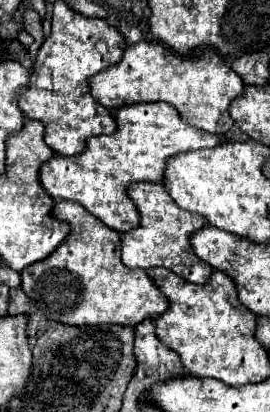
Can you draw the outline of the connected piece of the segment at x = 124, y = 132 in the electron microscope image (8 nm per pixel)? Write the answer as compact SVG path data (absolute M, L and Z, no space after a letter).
M168 103L126 105L112 113L118 123L116 133L92 137L80 155L52 157L42 165L40 181L56 201L78 201L110 229L126 233L140 225L140 213L128 197L128 185L140 181L162 183L170 157L192 149L214 147L224 143L224 139L220 135L190 127L182 115L178 115L178 109Z

